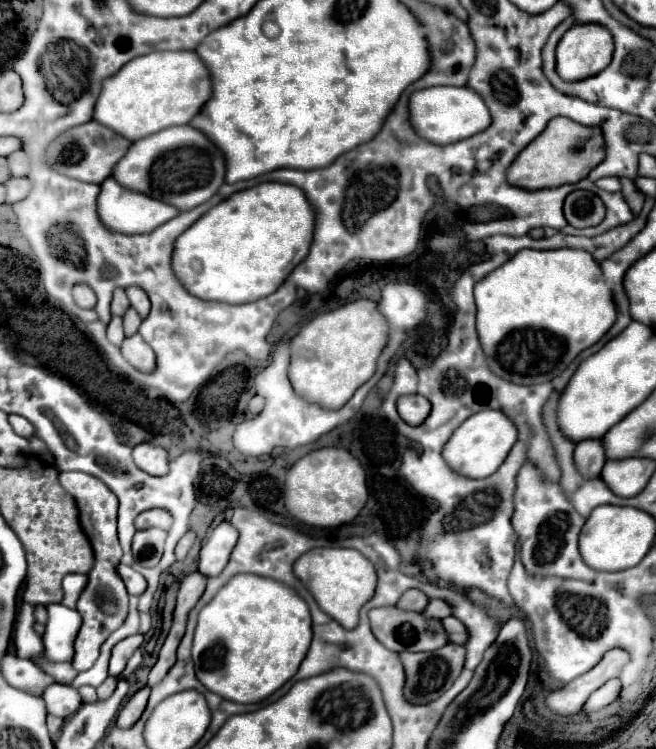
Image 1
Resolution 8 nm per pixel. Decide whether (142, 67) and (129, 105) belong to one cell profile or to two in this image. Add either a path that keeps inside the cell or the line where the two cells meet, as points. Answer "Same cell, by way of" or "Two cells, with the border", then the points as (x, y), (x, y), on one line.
Same cell, by way of (124, 83)

